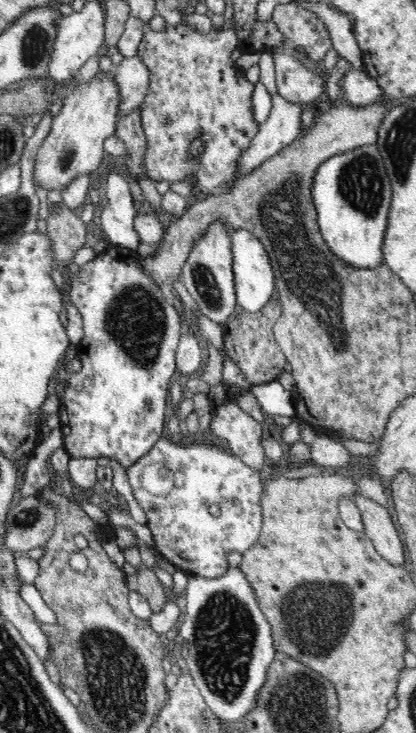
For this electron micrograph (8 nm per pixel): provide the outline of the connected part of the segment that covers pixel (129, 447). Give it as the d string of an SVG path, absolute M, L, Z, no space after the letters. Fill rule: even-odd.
M102 246L100 250L100 256L96 258L96 262L88 264L88 266L72 266L72 270L66 274L66 278L70 278L70 286L72 286L72 294L68 294L70 302L80 310L82 318L84 318L84 340L82 344L78 346L78 358L82 362L82 372L80 374L74 374L72 378L68 378L68 388L58 392L62 404L60 404L60 418L62 418L62 432L64 432L64 440L66 440L66 450L70 454L70 458L110 458L110 460L118 460L124 468L130 468L132 464L136 464L142 456L146 456L162 438L162 432L164 432L164 416L166 416L166 402L170 398L170 402L174 402L174 392L176 392L176 386L180 384L178 382L178 368L176 368L176 354L178 354L178 346L180 346L180 314L164 300L162 296L162 290L156 288L142 272L140 272L140 258L142 256L136 256L132 252L126 252L126 250L118 250L116 246Z

